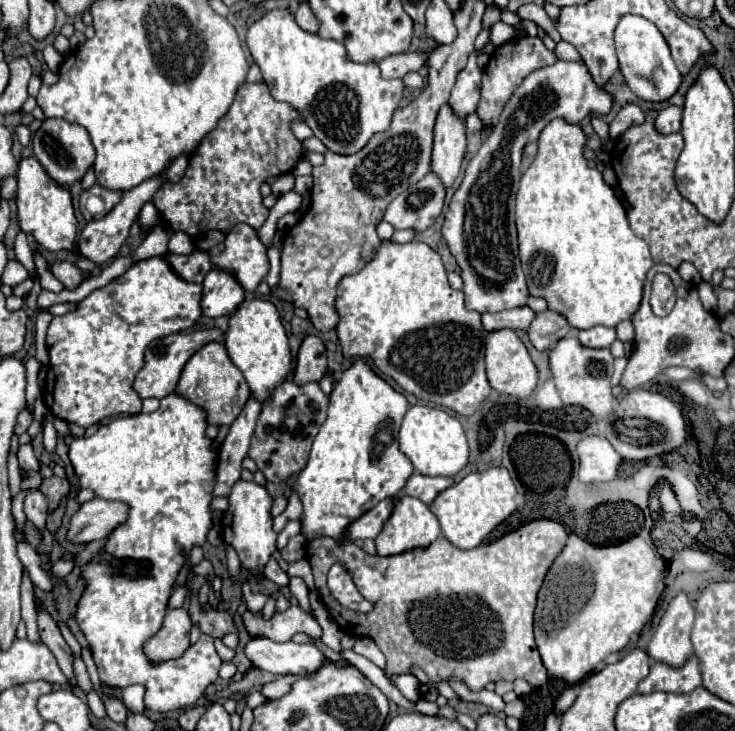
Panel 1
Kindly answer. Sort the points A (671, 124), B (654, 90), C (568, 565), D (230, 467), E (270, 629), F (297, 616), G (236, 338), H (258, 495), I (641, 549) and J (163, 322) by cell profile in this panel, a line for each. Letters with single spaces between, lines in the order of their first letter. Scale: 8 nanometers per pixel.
A
B
C I
D
E F
G
H
J

